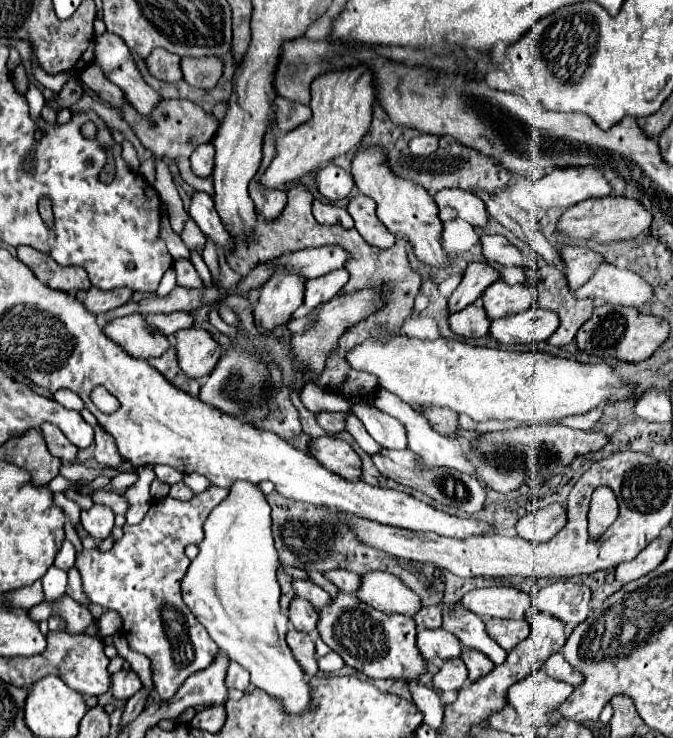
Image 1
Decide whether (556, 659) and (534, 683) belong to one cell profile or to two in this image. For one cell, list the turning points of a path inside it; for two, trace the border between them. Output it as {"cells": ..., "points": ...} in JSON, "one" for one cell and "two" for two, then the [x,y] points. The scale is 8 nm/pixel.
{"cells":"two","points":[[542,669],[549,676],[551,676],[551,678],[566,682],[574,688]]}

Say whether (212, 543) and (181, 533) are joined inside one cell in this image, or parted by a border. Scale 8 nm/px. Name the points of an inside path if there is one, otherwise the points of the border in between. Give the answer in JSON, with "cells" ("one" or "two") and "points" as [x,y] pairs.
{"cells":"two","points":[[198,545],[204,538],[204,525],[209,514],[228,498],[229,489]]}

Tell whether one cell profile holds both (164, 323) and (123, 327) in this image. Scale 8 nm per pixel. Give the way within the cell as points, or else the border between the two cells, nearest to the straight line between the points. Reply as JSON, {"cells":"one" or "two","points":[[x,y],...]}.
{"cells":"two","points":[[145,316],[147,324],[154,331],[160,332],[161,334],[164,334],[167,337]]}

